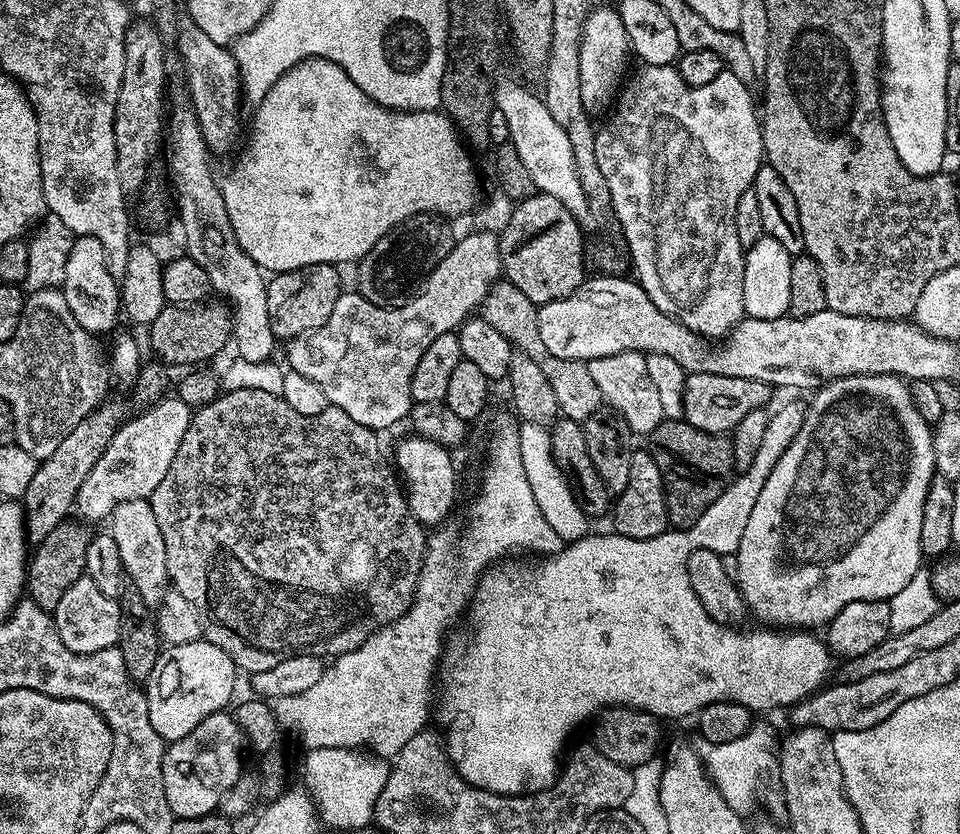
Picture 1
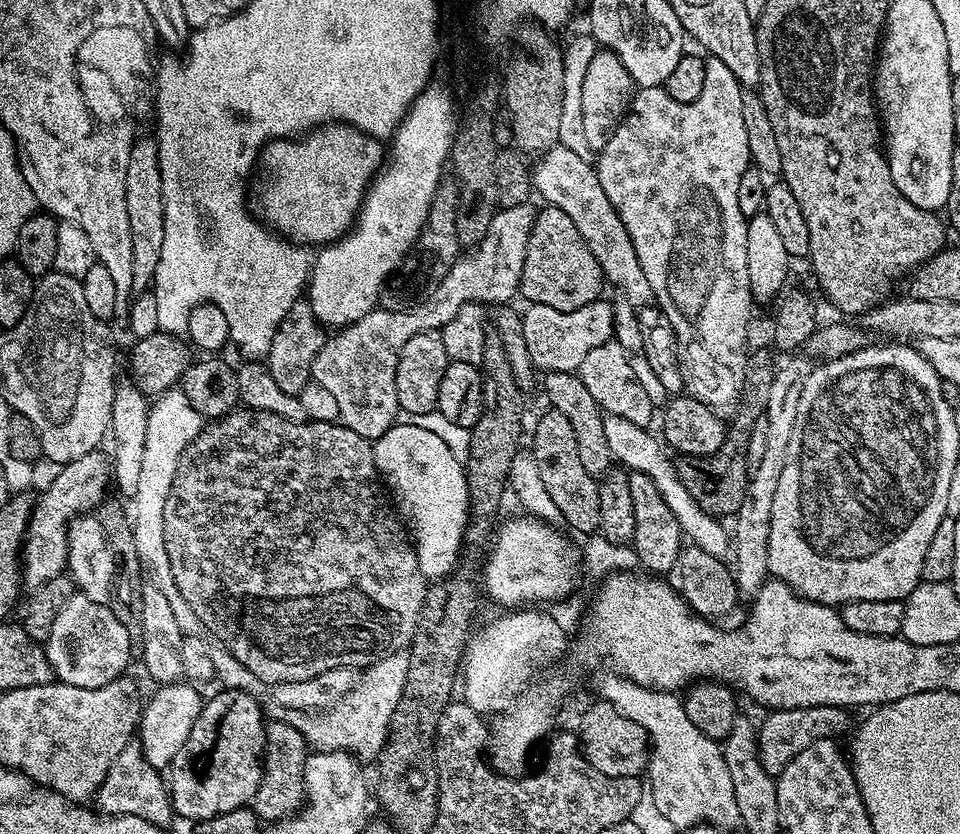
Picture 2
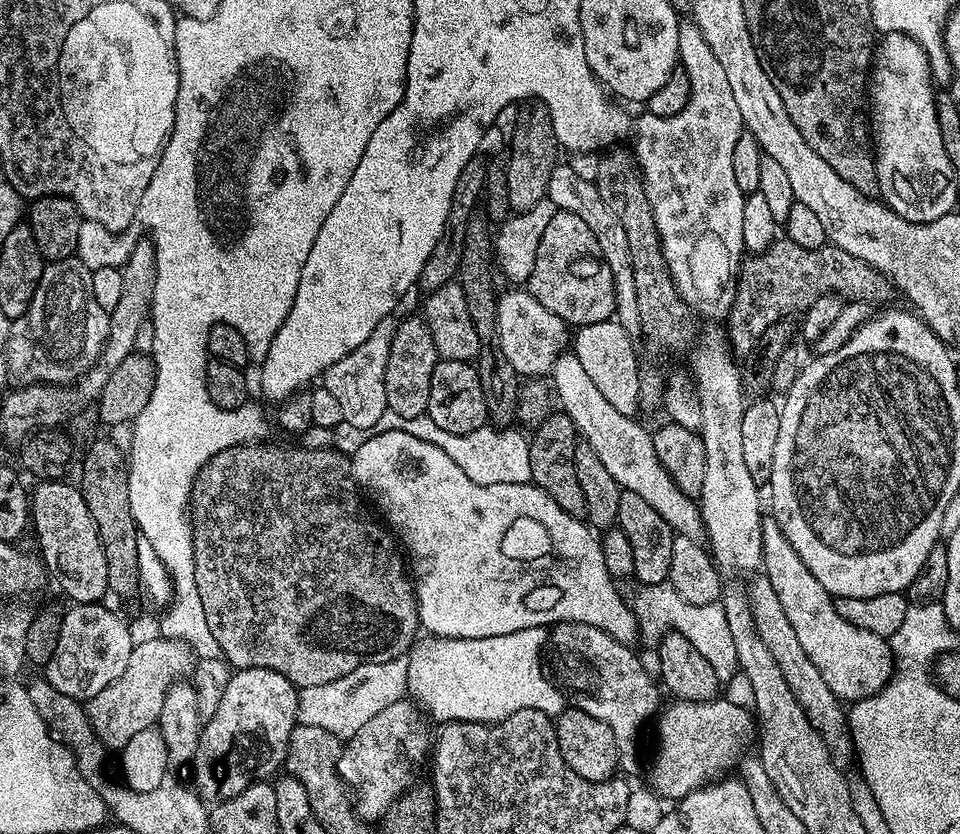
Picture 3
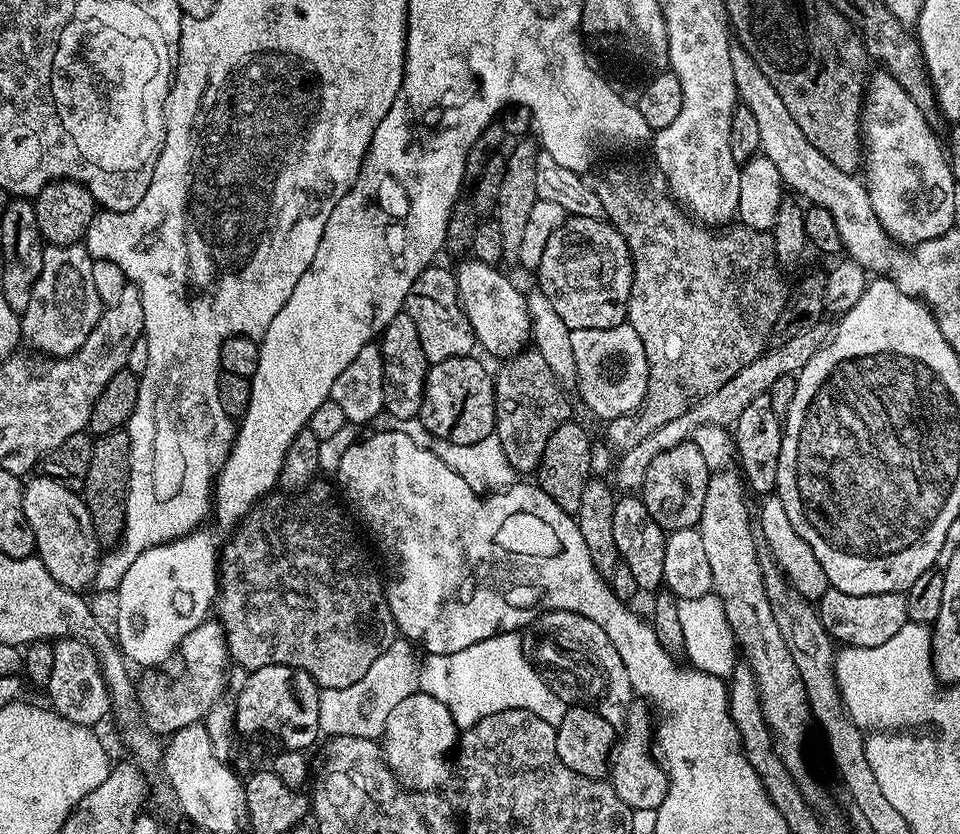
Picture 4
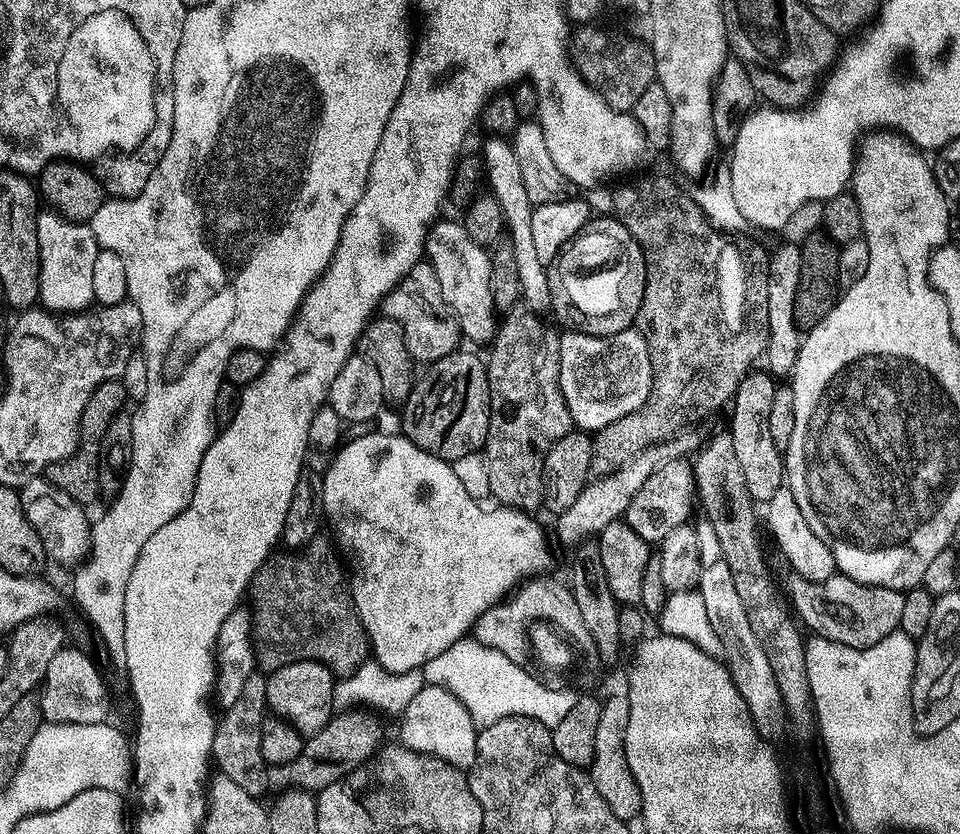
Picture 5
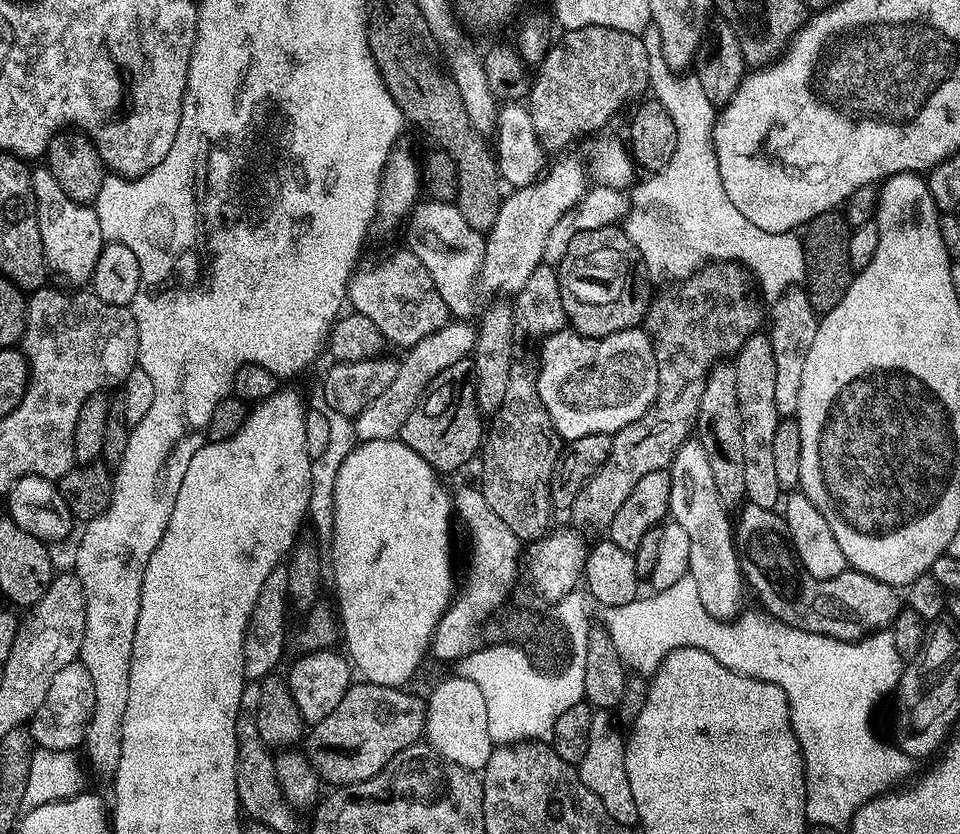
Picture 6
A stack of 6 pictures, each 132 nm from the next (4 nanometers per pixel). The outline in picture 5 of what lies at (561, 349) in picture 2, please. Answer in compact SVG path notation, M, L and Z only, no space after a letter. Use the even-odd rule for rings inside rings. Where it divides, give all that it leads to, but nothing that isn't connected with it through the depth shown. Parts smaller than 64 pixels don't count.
M443 220L428 229L428 237L424 240L427 263L432 264L434 274L438 274L442 298L458 322L461 337L467 343L469 340L472 344L491 345L498 327L498 309L490 292L489 253L466 234L463 223Z

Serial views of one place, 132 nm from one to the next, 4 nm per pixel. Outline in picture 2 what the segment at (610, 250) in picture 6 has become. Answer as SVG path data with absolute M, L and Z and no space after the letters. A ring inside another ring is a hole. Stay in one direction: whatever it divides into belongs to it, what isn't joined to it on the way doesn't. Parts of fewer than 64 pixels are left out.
M541 207L536 213L534 226L530 230L530 242L526 242L526 262L522 266L519 295L525 296L528 304L554 306L554 310L569 312L601 299L603 292L600 291L604 286L606 287L606 279L598 258L591 253L590 246L586 244L574 222L558 208Z

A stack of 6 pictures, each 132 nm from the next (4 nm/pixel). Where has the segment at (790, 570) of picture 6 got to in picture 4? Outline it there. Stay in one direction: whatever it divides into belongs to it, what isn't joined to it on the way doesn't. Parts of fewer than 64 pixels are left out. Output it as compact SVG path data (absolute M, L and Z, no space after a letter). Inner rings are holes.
M829 587L818 601L820 621L833 641L849 648L873 648L882 646L894 638L902 626L909 624L908 598L905 593L890 594L842 594L842 590Z

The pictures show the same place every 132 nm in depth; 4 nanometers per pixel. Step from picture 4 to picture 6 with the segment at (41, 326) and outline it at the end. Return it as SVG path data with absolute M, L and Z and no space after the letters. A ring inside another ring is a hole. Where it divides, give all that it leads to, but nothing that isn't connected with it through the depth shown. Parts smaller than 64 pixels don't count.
M47 166L33 167L32 193L36 203L38 218L38 234L42 234L42 250L44 261L48 264L49 273L61 276L68 286L84 286L94 274L94 266L98 266L98 254L104 249L105 239L102 226L98 226L95 207L79 204L66 198L54 174L50 174Z

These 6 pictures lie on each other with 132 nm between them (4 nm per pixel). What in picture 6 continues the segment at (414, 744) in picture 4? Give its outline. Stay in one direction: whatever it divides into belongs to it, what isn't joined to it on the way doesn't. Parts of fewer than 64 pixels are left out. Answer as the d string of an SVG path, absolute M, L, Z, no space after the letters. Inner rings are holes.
M453 674L449 680L442 681L426 696L424 736L435 755L463 768L484 769L492 753L494 741L490 738L486 701L482 699L482 690L478 690L474 682L459 674Z

